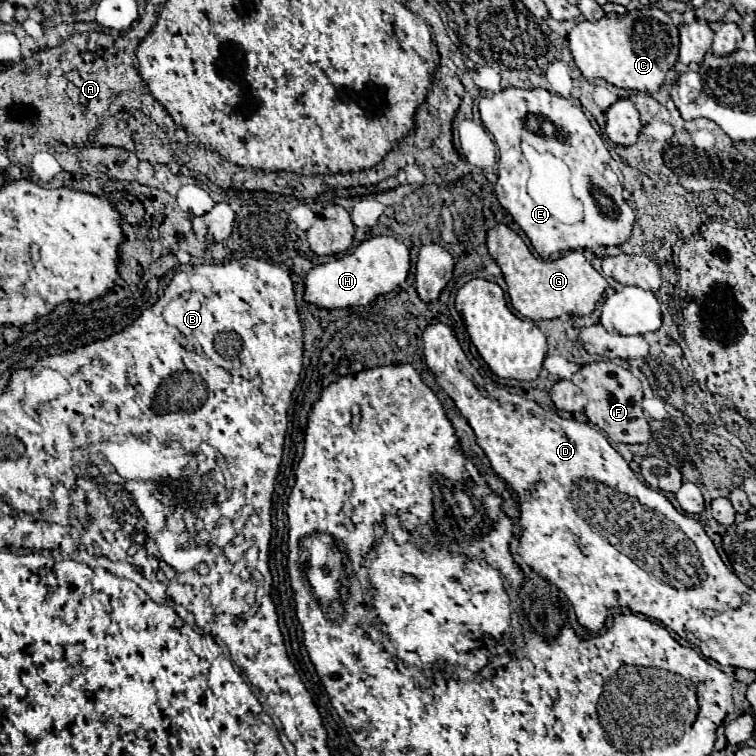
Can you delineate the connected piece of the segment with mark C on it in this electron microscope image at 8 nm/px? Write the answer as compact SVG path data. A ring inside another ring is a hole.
M642 6L626 16L604 16L596 22L580 22L568 34L570 50L576 66L586 78L604 78L606 82L624 88L654 94L670 68L678 60L678 28L666 12L654 6Z

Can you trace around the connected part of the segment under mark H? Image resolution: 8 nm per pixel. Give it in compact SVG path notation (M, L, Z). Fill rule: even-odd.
M374 236L356 246L354 252L348 252L340 258L334 258L326 264L314 266L306 272L304 278L304 300L328 310L366 306L376 296L388 294L398 288L410 270L410 252L408 248L392 236Z

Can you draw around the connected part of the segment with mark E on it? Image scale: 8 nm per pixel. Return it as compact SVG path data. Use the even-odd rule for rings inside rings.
M508 88L480 98L478 108L484 128L494 136L498 146L498 180L494 184L496 198L530 238L530 244L540 258L548 260L552 254L576 248L622 246L630 238L634 212L622 198L624 176L580 106L542 88ZM528 118L536 120L536 124L528 124Z

